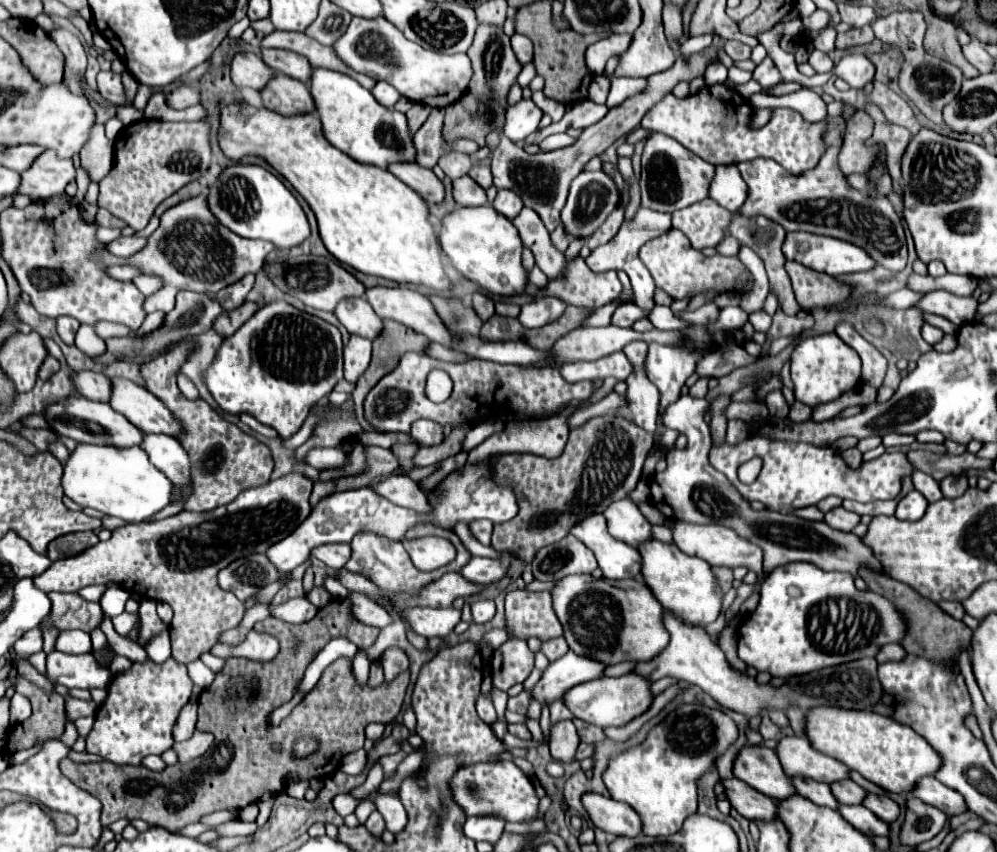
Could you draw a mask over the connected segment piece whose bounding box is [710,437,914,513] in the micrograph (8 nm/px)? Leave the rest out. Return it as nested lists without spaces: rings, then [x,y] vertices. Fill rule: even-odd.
[[[748,437],[736,447],[720,445],[712,447],[710,463],[722,471],[728,481],[740,491],[740,495],[748,501],[762,501],[770,511],[792,513],[798,507],[810,507],[818,501],[836,495],[840,499],[852,499],[860,503],[878,501],[878,499],[894,499],[902,489],[902,477],[912,475],[914,467],[906,459],[904,453],[884,453],[872,461],[862,461],[858,469],[852,469],[840,457],[838,451],[830,447],[816,447],[810,443],[786,443],[786,441],[770,441],[764,437]],[[758,455],[762,459],[762,471],[758,479],[750,485],[738,479],[738,467]]]

